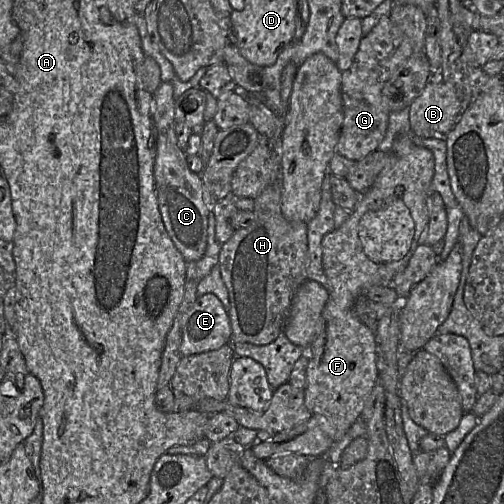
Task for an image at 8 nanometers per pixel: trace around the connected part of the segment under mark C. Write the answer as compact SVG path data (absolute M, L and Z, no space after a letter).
M161 82L153 93L152 116L157 129L157 153L153 172L159 211L169 236L186 262L197 261L204 255L207 247L210 205L205 198L201 175L190 170L186 155L178 146L175 133L175 98L170 83Z

